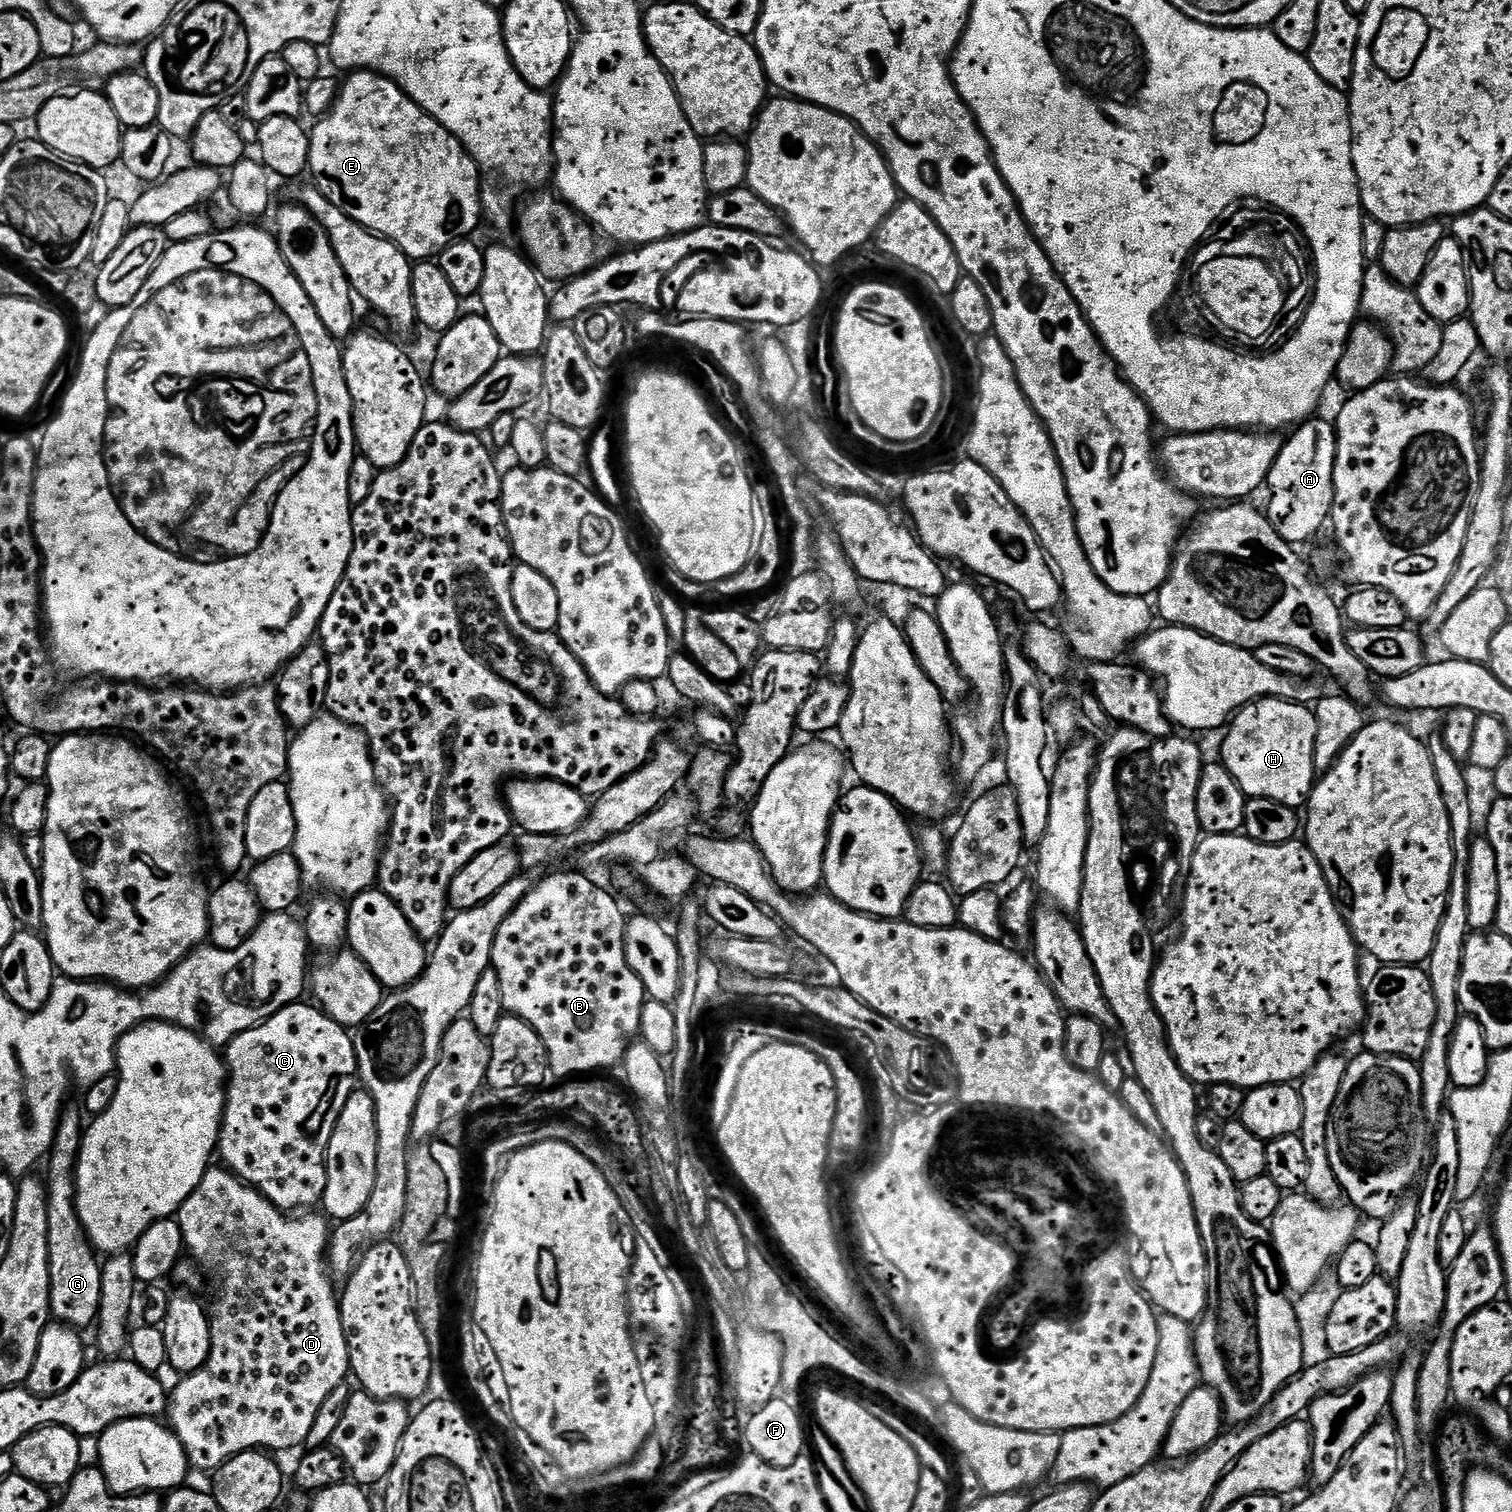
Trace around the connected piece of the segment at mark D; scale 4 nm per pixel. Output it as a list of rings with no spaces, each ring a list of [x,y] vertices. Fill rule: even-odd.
[[[209,1167],[202,1182],[198,1182],[194,1194],[190,1194],[186,1202],[182,1202],[174,1217],[180,1223],[187,1255],[199,1265],[207,1279],[208,1276],[212,1279],[212,1292],[216,1295],[216,1301],[210,1304],[210,1358],[206,1358],[206,1362],[198,1370],[181,1375],[177,1379],[180,1381],[177,1382],[176,1389],[171,1389],[166,1413],[167,1423],[188,1452],[189,1465],[193,1469],[201,1468],[202,1471],[208,1472],[207,1474],[215,1473],[217,1468],[222,1467],[231,1456],[236,1456],[239,1452],[271,1450],[276,1453],[284,1452],[287,1448],[296,1448],[299,1444],[303,1445],[314,1426],[314,1418],[318,1418],[318,1410],[322,1410],[322,1402],[326,1402],[326,1397],[334,1391],[334,1386],[345,1383],[350,1376],[348,1343],[340,1317],[338,1288],[332,1285],[334,1277],[328,1267],[329,1221],[323,1215],[320,1217],[312,1216],[316,1214],[289,1214],[283,1208],[271,1204],[259,1189],[244,1183],[235,1173],[228,1171],[227,1167],[216,1167]]]

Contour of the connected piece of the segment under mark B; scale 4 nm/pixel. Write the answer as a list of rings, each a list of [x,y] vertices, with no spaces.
[[[556,872],[553,874],[553,876],[546,877],[545,880],[539,881],[537,879],[535,883],[533,883],[533,886],[529,892],[525,894],[525,897],[522,898],[520,902],[518,902],[517,908],[514,909],[514,911],[506,918],[506,922],[502,922],[502,926],[498,926],[498,934],[494,938],[494,950],[492,951],[491,967],[494,967],[498,970],[498,982],[502,985],[502,1006],[504,1007],[504,1011],[507,1013],[507,1015],[522,1018],[526,1022],[530,1022],[530,1026],[534,1026],[534,1030],[538,1030],[538,1034],[542,1038],[542,1042],[548,1051],[548,1067],[553,1077],[560,1076],[556,1078],[580,1078],[585,1074],[600,1074],[600,1071],[602,1071],[603,1068],[612,1068],[615,1066],[615,1064],[617,1067],[617,1065],[623,1061],[624,1056],[627,1054],[628,1045],[637,1039],[638,1033],[640,1031],[640,1023],[642,1022],[642,1006],[644,1005],[646,999],[646,993],[644,991],[644,987],[642,986],[642,982],[638,978],[638,974],[634,974],[634,970],[626,958],[627,929],[628,925],[626,923],[626,915],[624,916],[623,910],[620,909],[619,902],[616,901],[615,898],[612,897],[606,889],[599,888],[599,886],[596,885],[590,877],[583,876],[583,874],[580,872]]]

